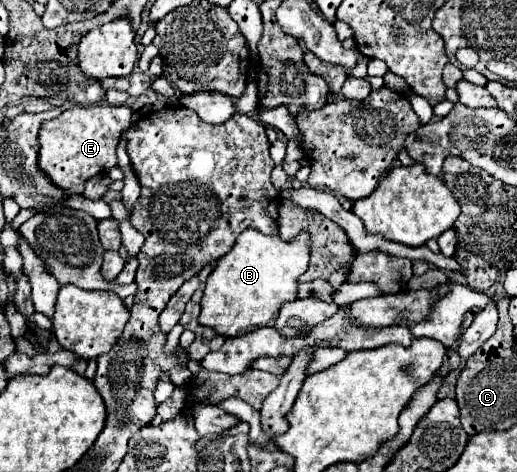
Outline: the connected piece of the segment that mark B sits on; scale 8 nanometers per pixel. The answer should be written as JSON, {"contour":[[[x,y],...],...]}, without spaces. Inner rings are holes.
{"contour":[[[252,228],[244,230],[236,240],[236,248],[208,276],[198,322],[226,338],[242,336],[262,326],[274,326],[282,304],[296,300],[298,276],[308,268],[308,248],[310,234],[306,232],[300,232],[294,242],[284,242],[280,236],[266,236]]]}

